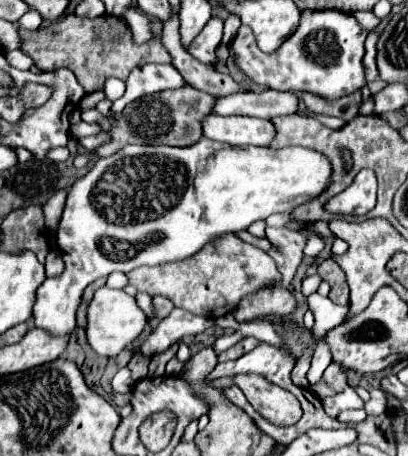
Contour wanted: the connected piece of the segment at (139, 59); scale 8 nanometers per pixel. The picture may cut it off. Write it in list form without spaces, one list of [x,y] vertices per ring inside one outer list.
[[[66,16],[62,20],[52,22],[48,28],[38,28],[36,32],[20,30],[20,36],[24,38],[22,50],[36,60],[36,66],[40,70],[56,70],[56,68],[68,68],[74,72],[74,76],[80,80],[86,92],[102,90],[104,80],[108,76],[116,76],[126,80],[130,70],[136,66],[142,66],[146,62],[170,62],[170,54],[160,42],[160,30],[162,22],[154,20],[152,30],[156,38],[148,44],[134,44],[132,32],[128,24],[114,16],[100,16],[94,20],[78,18],[78,16]]]

